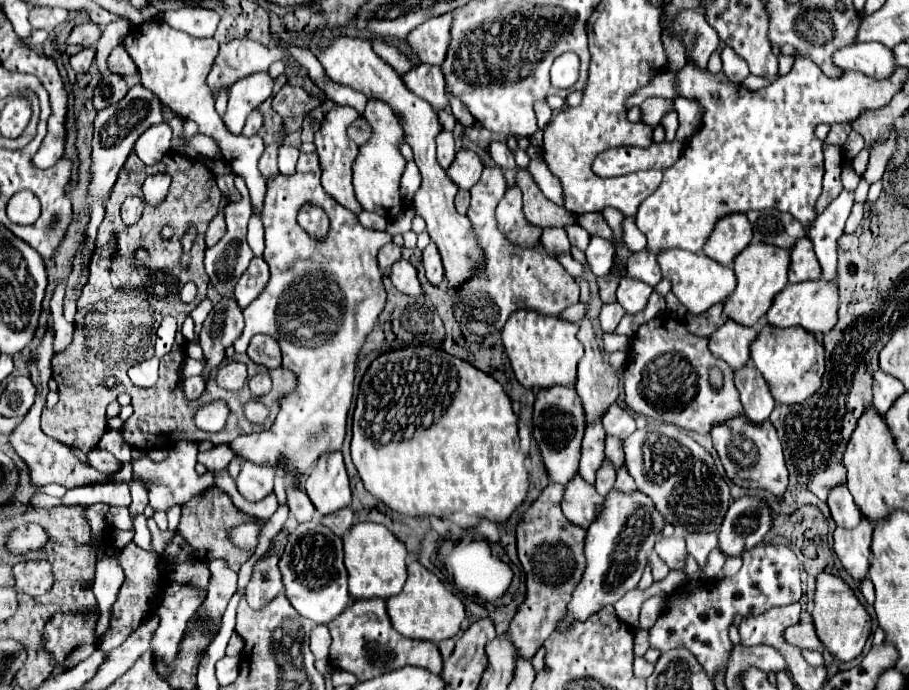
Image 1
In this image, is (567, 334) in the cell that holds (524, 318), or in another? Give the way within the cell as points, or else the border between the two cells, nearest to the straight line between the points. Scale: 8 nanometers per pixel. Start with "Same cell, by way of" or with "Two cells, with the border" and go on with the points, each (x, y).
Same cell, by way of (541, 347)

